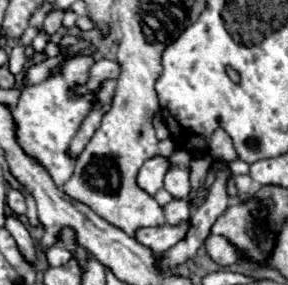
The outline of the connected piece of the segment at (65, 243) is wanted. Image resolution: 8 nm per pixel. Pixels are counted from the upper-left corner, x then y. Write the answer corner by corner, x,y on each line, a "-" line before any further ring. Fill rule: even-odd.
63,228
63,232
59,232
59,240
55,242
55,246
65,248
69,252
75,252
79,248
77,240
75,240
75,232
71,232
71,228

